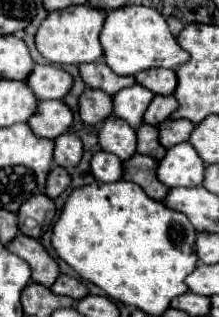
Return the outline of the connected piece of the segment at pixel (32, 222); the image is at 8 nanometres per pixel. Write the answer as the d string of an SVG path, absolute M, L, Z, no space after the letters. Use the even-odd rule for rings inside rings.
M46 195L30 197L18 209L18 229L28 237L38 239L46 229L46 219L50 217L52 221L52 215L54 215L52 199L48 199Z

